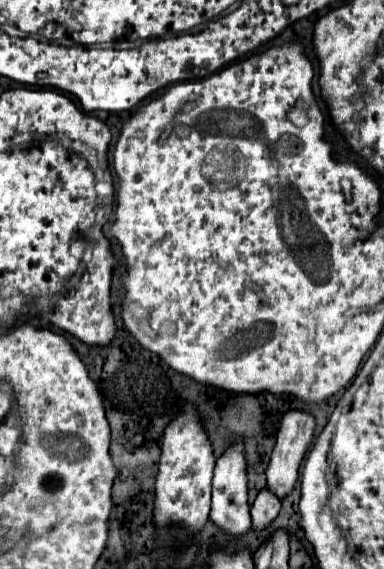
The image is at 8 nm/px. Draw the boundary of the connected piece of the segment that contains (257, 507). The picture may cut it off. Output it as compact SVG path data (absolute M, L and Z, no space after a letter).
M269 488L259 490L259 494L251 506L253 528L261 530L261 528L269 526L271 520L275 520L275 516L279 514L279 510L281 510L281 500Z

